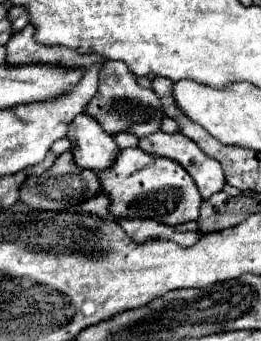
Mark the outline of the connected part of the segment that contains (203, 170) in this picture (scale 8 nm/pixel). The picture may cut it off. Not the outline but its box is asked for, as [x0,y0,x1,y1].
[139,134,225,198]

